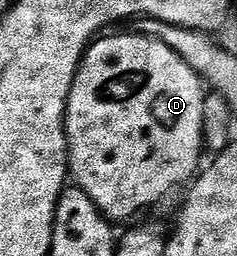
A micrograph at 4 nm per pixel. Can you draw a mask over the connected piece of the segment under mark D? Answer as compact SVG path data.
M134 31L119 33L116 37L107 36L111 35L100 36L91 42L87 48L87 54L83 56L83 61L79 64L79 70L73 79L73 87L69 91L67 118L65 119L69 177L78 189L85 191L85 195L89 195L89 199L93 199L93 203L97 203L97 207L107 216L108 221L120 223L119 221L132 220L131 222L134 222L136 220L134 217L142 209L151 209L154 205L161 204L170 193L177 192L182 185L190 186L200 172L199 156L204 156L205 153L203 143L205 86L203 80L193 71L193 67L189 67L189 63L185 63L185 59L181 59L181 55L177 55L177 51L169 51L169 47L165 47L165 43L152 37L141 37Z

